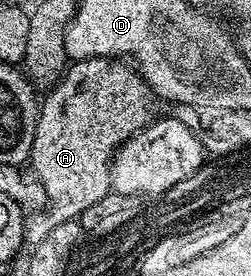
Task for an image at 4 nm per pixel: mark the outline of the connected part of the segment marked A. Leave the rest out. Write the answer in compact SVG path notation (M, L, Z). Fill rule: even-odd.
M90 57L68 64L63 76L52 85L55 86L52 87L51 94L47 98L44 96L39 106L39 118L35 124L29 158L30 172L33 177L35 172L34 180L41 193L47 196L48 205L44 213L35 213L32 217L30 214L26 218L23 239L31 247L39 245L41 239L53 231L53 227L78 219L84 211L93 207L93 203L97 203L97 199L105 199L105 195L112 192L111 163L115 159L115 152L134 133L147 128L156 116L156 94L147 86L147 80L140 75L138 68L132 67L123 59Z

